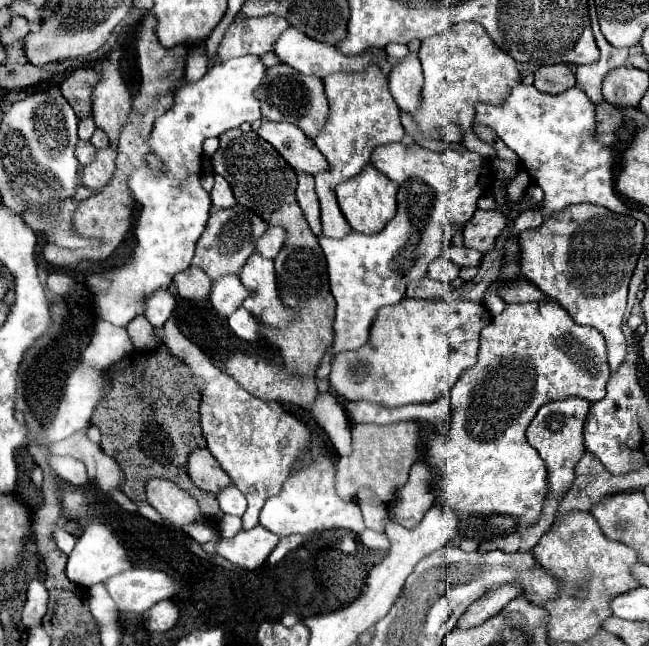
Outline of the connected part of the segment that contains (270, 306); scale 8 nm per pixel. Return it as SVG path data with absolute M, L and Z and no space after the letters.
M254 253L244 265L240 271L240 281L248 289L244 309L260 323L274 329L284 329L298 315L296 309L290 309L282 303L274 263L266 257L260 257L260 253Z

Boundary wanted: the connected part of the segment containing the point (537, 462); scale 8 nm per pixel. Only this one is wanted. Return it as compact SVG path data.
M556 301L508 305L482 329L478 363L468 369L452 389L452 425L448 435L438 435L428 443L426 463L440 475L438 487L444 491L440 493L442 503L452 507L458 517L510 515L518 521L518 529L534 525L542 515L550 487L546 463L526 441L526 427L536 411L552 399L550 393L556 395L554 399L584 397L594 403L604 399L608 379L606 341L594 327L574 323L568 311Z

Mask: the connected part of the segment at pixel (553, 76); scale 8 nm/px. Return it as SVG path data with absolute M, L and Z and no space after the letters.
M558 63L558 65L546 65L540 67L536 71L536 79L534 79L536 89L544 91L544 93L564 93L566 89L576 85L576 77L570 69L570 65L566 63Z

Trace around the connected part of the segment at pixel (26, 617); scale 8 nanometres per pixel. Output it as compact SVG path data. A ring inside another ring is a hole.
M38 579L30 581L28 585L28 599L22 611L22 623L24 627L36 627L42 623L42 617L46 613L46 603L48 603L48 591L44 587L44 583L40 583Z

